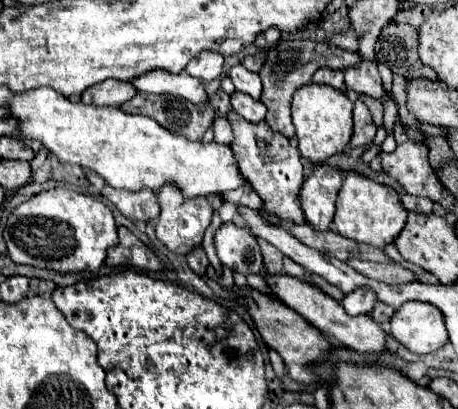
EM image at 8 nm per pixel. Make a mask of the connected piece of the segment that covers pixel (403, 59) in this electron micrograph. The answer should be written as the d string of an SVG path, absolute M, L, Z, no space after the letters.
M390 22L380 32L374 50L378 60L386 64L394 74L402 74L404 78L436 78L436 72L430 66L424 66L418 58L418 30L410 24Z

